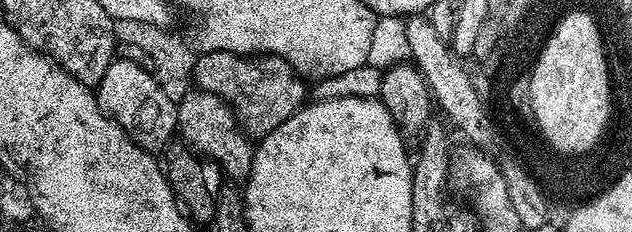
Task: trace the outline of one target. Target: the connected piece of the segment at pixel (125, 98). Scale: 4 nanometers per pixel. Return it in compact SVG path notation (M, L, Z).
M121 58L112 60L95 93L99 108L113 117L143 149L162 151L176 135L178 105L164 93L152 71L141 68L135 62Z

